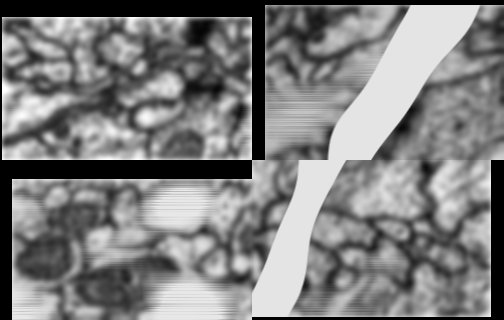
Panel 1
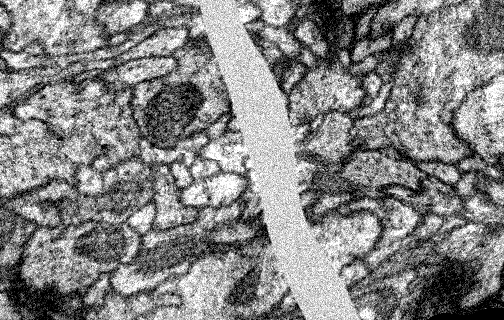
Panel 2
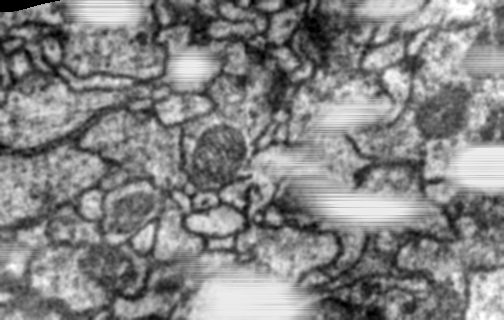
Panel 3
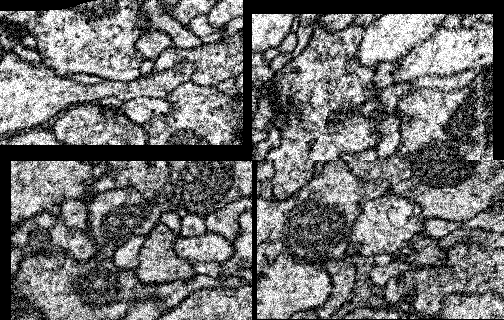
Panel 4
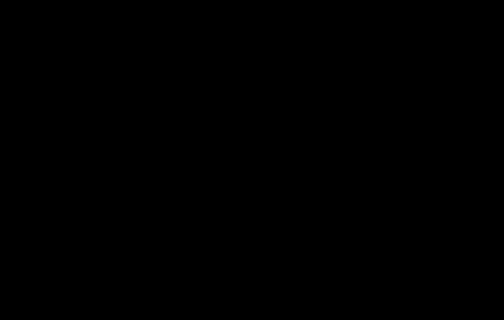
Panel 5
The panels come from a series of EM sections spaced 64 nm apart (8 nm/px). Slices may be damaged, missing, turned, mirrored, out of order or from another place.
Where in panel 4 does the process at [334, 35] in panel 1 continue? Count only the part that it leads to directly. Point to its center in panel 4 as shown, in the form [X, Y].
[413, 19]

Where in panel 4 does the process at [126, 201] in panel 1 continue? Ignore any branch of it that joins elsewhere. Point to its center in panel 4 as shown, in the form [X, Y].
[158, 264]

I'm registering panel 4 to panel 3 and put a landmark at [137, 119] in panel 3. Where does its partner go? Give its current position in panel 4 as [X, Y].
[107, 114]

